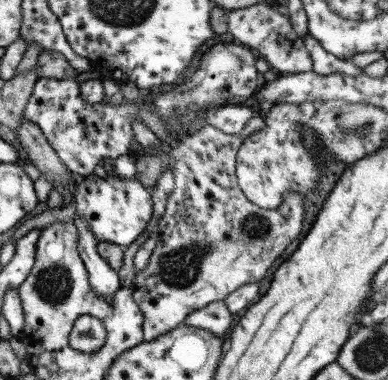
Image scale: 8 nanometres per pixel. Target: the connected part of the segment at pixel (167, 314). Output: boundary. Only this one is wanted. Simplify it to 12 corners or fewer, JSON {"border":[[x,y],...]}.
{"border":[[233,135],[167,150],[173,190],[131,283],[150,342],[264,278],[303,200],[242,195]]}

